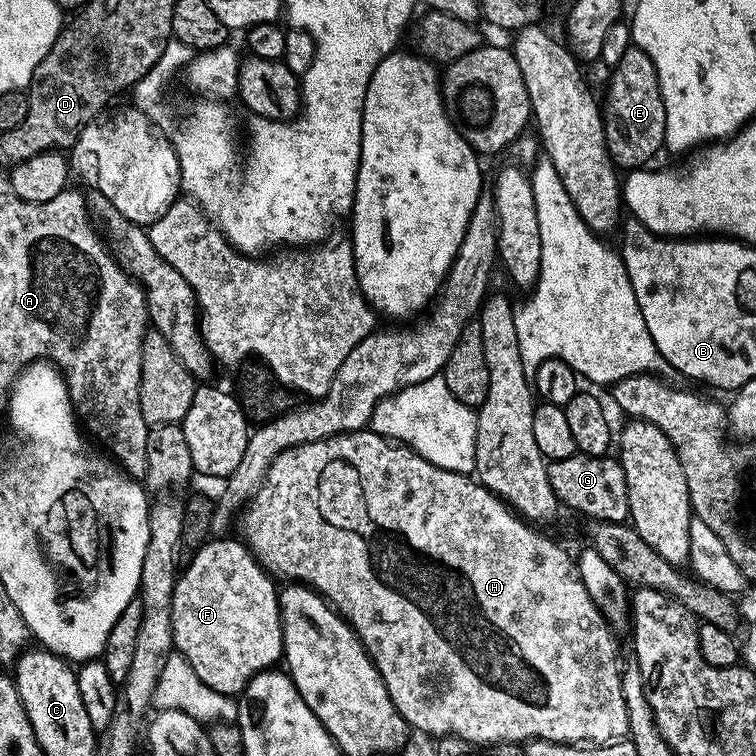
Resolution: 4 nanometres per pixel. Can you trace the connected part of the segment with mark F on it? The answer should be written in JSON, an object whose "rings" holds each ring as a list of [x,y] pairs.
{"rings":[[[212,538],[191,553],[192,561],[183,565],[176,577],[172,599],[172,642],[175,651],[194,666],[194,674],[218,690],[236,698],[257,672],[281,663],[284,654],[284,626],[280,623],[278,584],[252,555],[247,543],[228,538]]]}

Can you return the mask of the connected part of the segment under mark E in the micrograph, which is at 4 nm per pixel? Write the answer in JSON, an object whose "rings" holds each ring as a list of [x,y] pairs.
{"rings":[[[635,46],[622,54],[622,62],[612,69],[608,97],[602,100],[604,113],[604,141],[613,165],[620,170],[636,170],[664,148],[666,110],[658,86],[658,70],[650,62],[650,54]]]}

